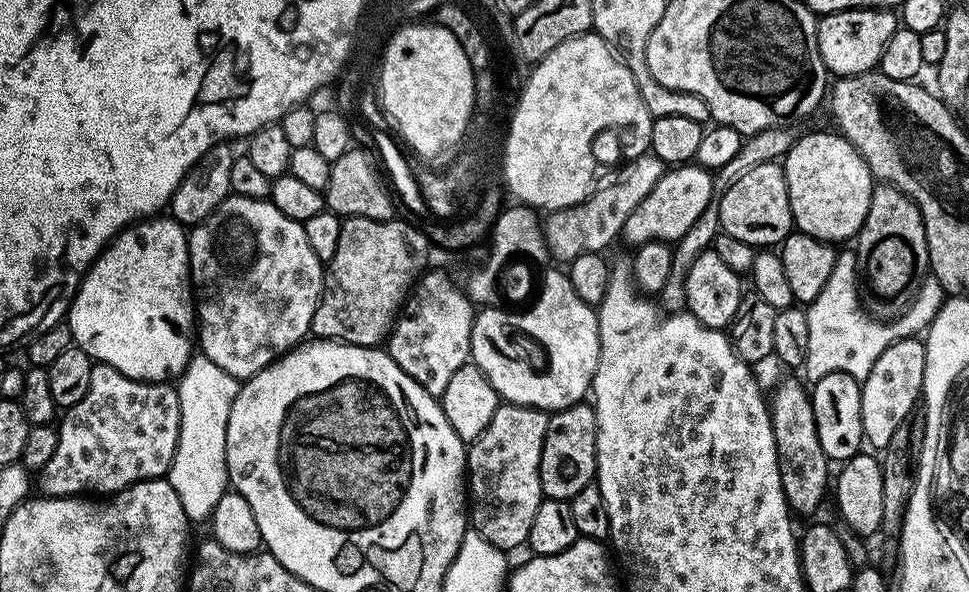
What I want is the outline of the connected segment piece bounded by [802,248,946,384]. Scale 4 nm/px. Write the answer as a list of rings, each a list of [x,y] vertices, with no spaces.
[[[853,249],[839,251],[834,268],[830,272],[822,291],[806,308],[809,323],[809,349],[803,373],[809,383],[816,383],[828,374],[848,373],[863,382],[869,377],[874,362],[894,342],[925,333],[944,304],[946,293],[936,277],[925,277],[922,287],[916,292],[908,308],[896,319],[881,322],[873,318],[863,305],[856,275],[856,254]]]

